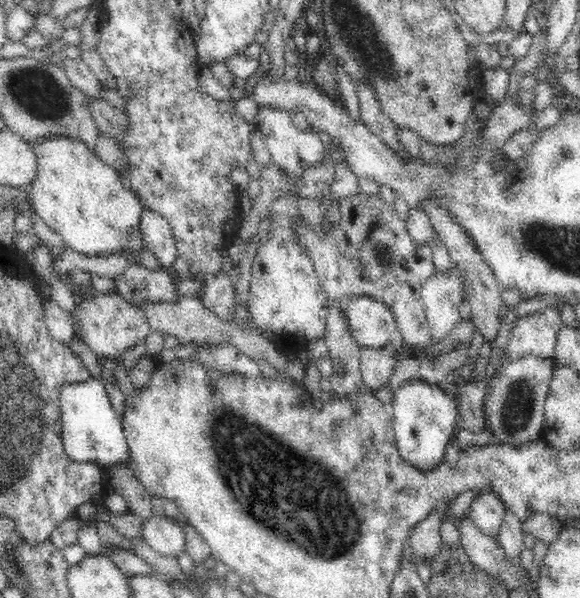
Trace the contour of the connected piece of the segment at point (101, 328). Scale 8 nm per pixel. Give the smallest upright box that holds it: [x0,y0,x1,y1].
[72,288,152,358]

